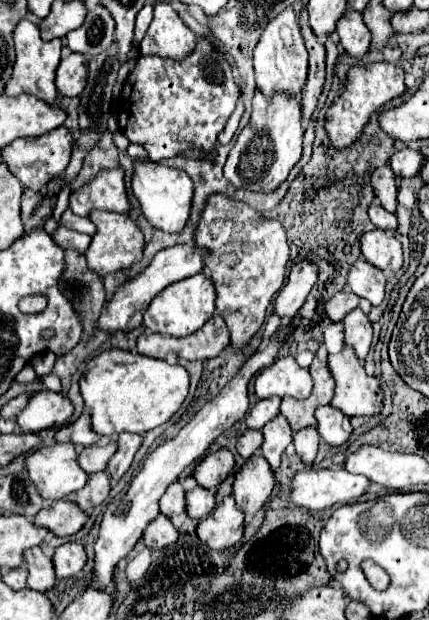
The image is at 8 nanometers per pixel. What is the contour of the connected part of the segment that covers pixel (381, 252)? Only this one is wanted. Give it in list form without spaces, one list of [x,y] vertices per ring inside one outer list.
[[[384,230],[366,232],[360,240],[360,248],[364,258],[386,274],[398,272],[402,268],[402,246],[394,234]]]

